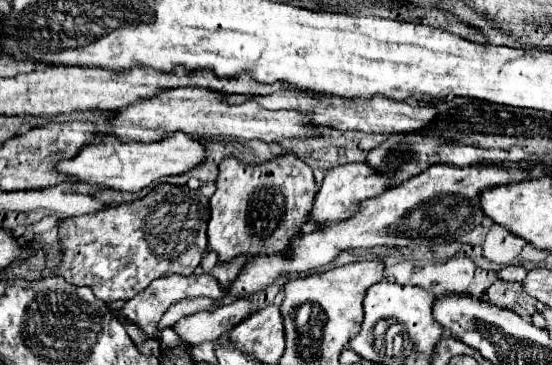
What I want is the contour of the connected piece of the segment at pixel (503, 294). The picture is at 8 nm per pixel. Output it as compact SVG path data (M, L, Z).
M496 281L488 287L486 291L488 301L498 305L498 307L506 307L516 311L518 315L532 315L536 313L536 299L530 297L528 293L524 293L522 283L510 283L510 281Z

